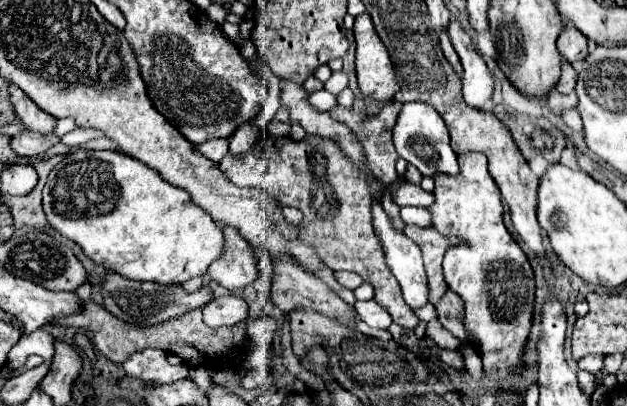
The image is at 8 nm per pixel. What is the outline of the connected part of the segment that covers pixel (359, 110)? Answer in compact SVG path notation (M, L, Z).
M355 99L352 109L347 109L337 105L335 109L331 109L331 117L337 119L339 123L347 125L349 129L353 129L353 133L357 135L359 143L363 145L363 155L367 157L367 171L377 179L377 181L383 181L383 183L393 183L397 179L396 162L399 155L393 147L393 141L391 141L391 131L393 131L393 125L397 121L397 115L399 115L399 109L401 105L397 101L391 101L387 103L379 115L369 115L367 113L367 107L361 100Z

